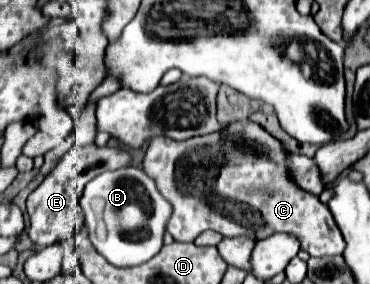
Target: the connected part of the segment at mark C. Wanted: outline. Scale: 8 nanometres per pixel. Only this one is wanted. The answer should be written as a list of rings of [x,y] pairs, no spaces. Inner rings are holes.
[[[235,120],[219,132],[193,136],[183,142],[169,140],[167,136],[153,136],[143,158],[143,170],[155,180],[159,192],[173,206],[167,232],[177,242],[193,242],[203,230],[215,230],[227,238],[247,236],[253,240],[267,238],[273,232],[285,232],[297,236],[297,240],[301,242],[301,250],[309,252],[309,256],[323,258],[339,254],[339,228],[333,220],[333,214],[329,212],[329,206],[323,204],[315,194],[295,184],[295,180],[289,174],[287,160],[289,152],[285,150],[285,146],[277,138],[273,138],[265,128],[251,120],[247,122]]]

